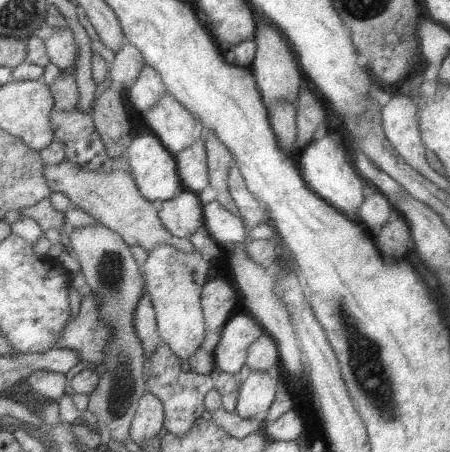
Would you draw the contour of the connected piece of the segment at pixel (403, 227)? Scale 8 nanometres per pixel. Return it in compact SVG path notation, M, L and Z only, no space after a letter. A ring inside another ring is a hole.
M394 212L388 224L384 224L374 234L374 246L382 256L390 258L402 258L410 250L408 242L410 242L410 228L408 222L398 212Z

